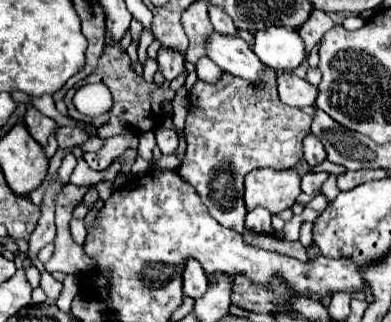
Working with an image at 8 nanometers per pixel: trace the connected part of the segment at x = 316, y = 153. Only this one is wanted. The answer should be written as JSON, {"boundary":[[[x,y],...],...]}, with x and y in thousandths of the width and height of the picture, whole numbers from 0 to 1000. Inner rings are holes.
{"boundary":[[[798,413],[777,425],[777,494],[788,500],[788,512],[818,512],[834,494],[834,469],[824,444]]]}

